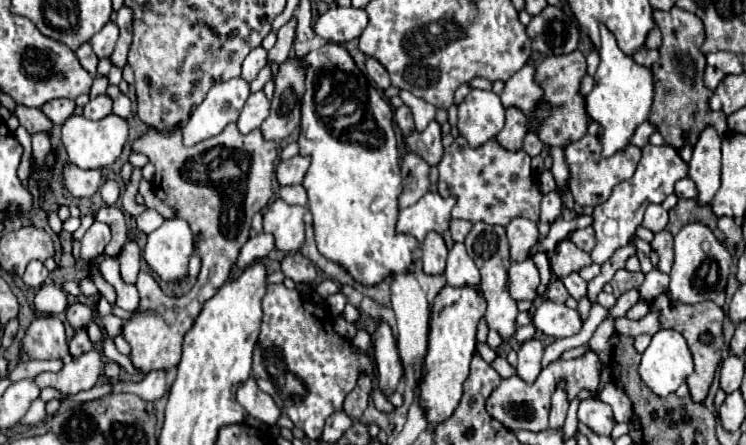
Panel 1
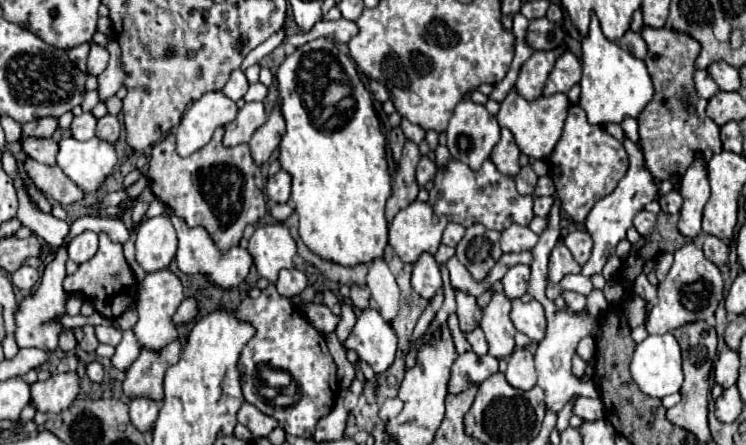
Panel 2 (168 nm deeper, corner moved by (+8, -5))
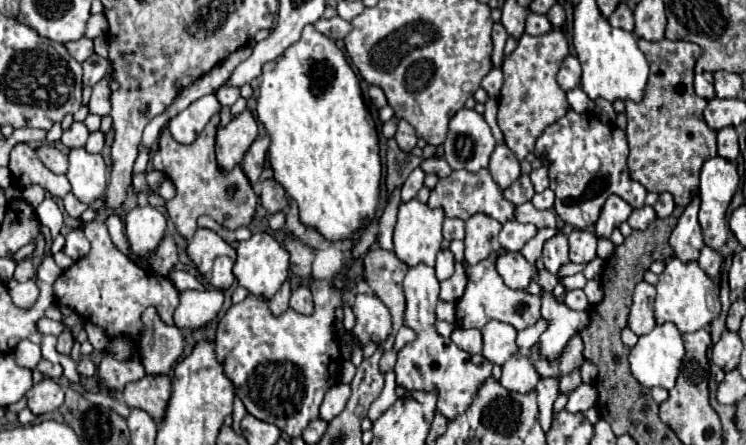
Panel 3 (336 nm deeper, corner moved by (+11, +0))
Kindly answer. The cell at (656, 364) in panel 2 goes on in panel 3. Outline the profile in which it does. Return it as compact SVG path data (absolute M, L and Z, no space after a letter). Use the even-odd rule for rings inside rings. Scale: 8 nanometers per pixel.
M662 324L662 326L656 326L652 332L638 338L636 346L630 350L628 362L630 362L632 376L642 386L646 386L646 388L660 386L660 388L672 390L676 384L678 372L680 372L682 358L684 358L684 344L682 344L680 330L674 324Z

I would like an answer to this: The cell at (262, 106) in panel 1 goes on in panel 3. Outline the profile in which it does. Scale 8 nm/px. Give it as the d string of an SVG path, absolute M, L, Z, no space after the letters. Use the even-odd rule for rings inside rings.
M246 108L242 114L234 116L232 122L218 130L216 134L216 158L222 170L230 170L240 164L244 152L258 136L258 122L254 114Z

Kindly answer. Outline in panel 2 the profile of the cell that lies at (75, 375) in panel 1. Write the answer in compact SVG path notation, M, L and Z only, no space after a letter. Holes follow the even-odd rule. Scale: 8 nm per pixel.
M57 373L47 381L37 381L31 385L31 399L41 413L61 413L65 411L79 393L77 373Z

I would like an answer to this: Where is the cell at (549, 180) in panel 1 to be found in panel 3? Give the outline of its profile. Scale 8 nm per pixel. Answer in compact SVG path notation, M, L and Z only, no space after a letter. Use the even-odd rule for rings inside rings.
M544 166L538 168L538 170L532 170L530 180L532 180L536 192L544 192L548 188L548 170Z

